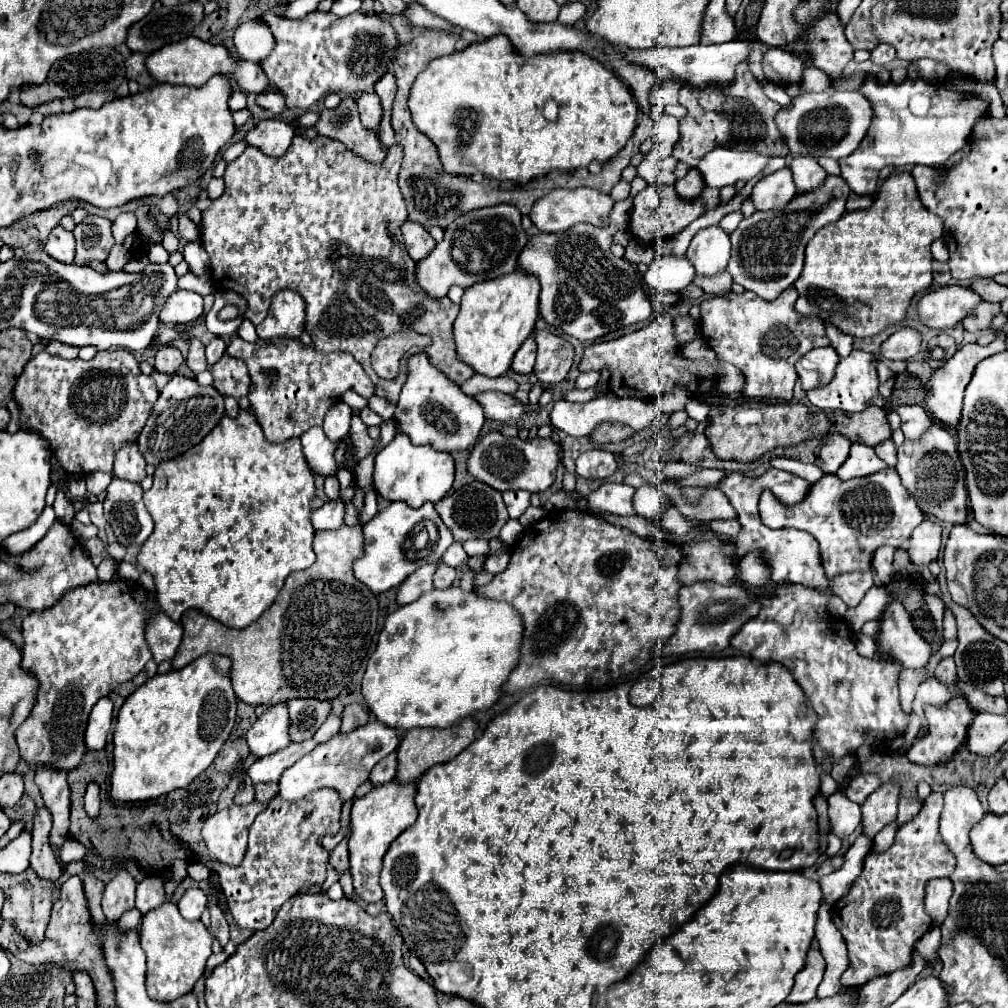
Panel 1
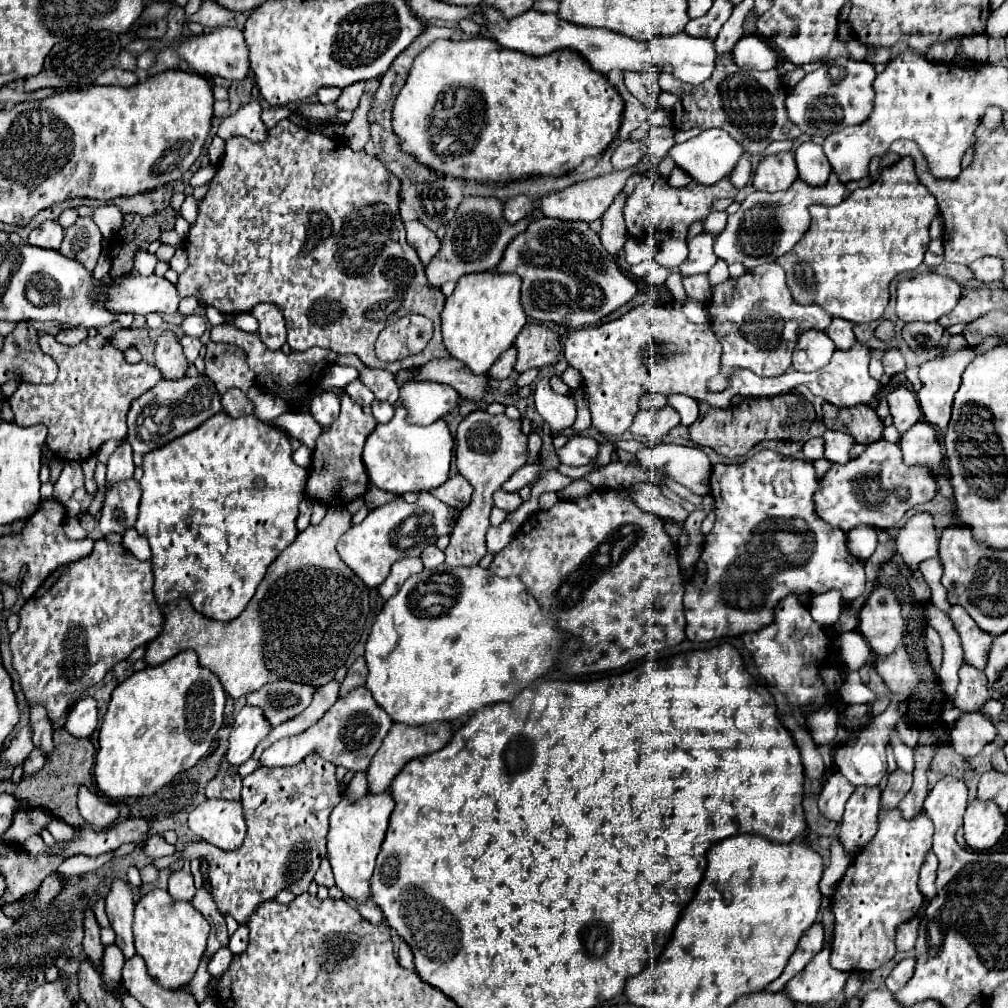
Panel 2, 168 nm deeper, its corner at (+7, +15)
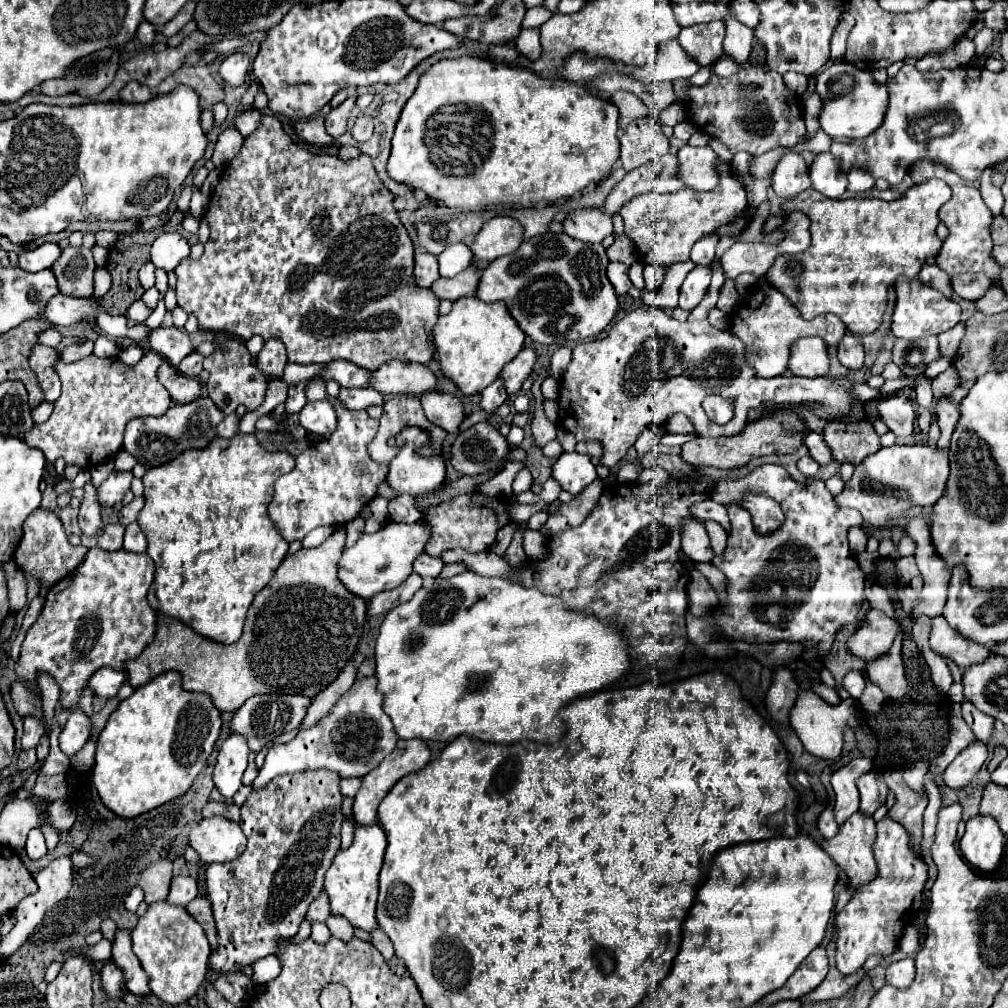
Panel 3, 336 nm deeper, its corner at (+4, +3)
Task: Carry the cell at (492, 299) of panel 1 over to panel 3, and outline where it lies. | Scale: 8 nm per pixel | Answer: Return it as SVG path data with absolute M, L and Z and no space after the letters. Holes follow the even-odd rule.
M469 295L457 299L451 313L437 321L433 329L433 341L443 375L453 379L465 395L473 395L491 385L499 377L501 369L523 349L525 333L513 321L503 301L485 303L479 297Z

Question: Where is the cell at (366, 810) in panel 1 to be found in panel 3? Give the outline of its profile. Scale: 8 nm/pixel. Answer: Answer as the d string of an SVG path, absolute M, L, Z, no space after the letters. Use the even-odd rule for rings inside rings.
M357 825L353 843L347 849L339 849L331 867L325 873L325 891L331 899L331 913L345 915L353 927L361 927L365 931L373 931L377 927L375 919L375 903L377 903L377 889L379 881L377 875L381 871L383 855L385 855L385 829L375 825Z

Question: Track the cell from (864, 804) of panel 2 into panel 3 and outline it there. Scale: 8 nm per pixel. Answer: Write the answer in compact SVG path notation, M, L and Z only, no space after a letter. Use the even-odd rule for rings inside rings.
M857 811L839 827L839 833L831 841L823 841L823 849L847 873L847 879L853 887L875 879L875 837L877 829L873 817Z

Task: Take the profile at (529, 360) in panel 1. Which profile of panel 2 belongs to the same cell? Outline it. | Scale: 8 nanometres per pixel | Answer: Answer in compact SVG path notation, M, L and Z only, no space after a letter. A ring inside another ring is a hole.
M510 347L510 349L506 349L506 351L498 357L498 361L490 367L488 377L490 377L490 379L506 379L506 377L512 373L512 369L514 369L514 361L516 361L516 349Z

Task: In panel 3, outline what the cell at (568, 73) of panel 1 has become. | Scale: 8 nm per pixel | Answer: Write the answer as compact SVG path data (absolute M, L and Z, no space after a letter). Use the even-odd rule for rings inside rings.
M459 57L459 59L441 59L433 63L419 79L419 85L411 99L405 103L403 113L397 121L397 129L393 135L393 149L387 163L387 173L391 179L411 185L413 189L423 189L429 197L439 201L441 205L447 205L451 209L461 211L481 211L493 205L513 205L513 207L533 207L537 201L555 203L557 199L565 195L579 195L591 181L601 181L613 167L613 163L619 159L619 139L617 139L617 119L619 111L611 101L599 99L587 91L585 85L579 85L575 81L567 79L545 79L537 73L531 73L527 69L511 67L507 63L489 61L483 57ZM473 107L483 109L485 113L473 113Z

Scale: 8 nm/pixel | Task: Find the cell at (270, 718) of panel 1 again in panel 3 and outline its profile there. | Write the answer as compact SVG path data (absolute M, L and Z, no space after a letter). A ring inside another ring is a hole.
M239 733L229 735L229 739L223 743L217 757L217 767L213 771L215 787L221 791L223 797L231 799L241 787L241 777L247 767L249 753L251 749L247 745L247 739Z

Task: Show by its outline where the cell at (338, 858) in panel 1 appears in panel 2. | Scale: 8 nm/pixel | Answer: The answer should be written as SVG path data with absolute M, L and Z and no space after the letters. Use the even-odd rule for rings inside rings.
M324 857L324 861L320 863L320 869L318 869L318 873L316 873L314 881L316 881L318 885L324 885L324 887L328 887L328 889L334 885L332 869L330 869L330 863L328 863L328 859L326 859L326 857Z

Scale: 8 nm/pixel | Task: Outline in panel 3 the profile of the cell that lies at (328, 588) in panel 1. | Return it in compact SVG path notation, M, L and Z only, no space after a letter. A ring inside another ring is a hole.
M345 527L335 529L333 535L313 549L299 549L283 559L273 579L263 587L249 611L239 641L231 645L215 643L175 617L159 615L157 617L157 637L141 653L139 659L127 663L127 679L133 687L141 687L147 681L155 679L163 671L179 671L183 675L183 689L209 693L219 711L237 711L249 697L263 694L297 694L315 697L327 685L331 685L347 661L357 653L361 631L367 619L367 601L353 595L343 587L337 577L337 563L345 545Z

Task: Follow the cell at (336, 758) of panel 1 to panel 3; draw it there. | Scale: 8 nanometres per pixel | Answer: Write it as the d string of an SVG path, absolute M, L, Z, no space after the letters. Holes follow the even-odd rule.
M375 677L357 679L353 687L339 699L335 709L323 721L319 721L319 725L299 733L289 743L269 749L265 763L253 781L253 789L263 789L277 775L321 767L339 773L339 777L363 777L373 771L395 749L395 743L399 739L381 703L383 695L377 691Z

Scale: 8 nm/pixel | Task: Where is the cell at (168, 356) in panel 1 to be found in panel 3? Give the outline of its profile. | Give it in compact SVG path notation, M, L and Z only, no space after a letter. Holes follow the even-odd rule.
M163 361L163 365L159 367L159 381L169 391L171 399L175 403L189 403L199 397L201 383L193 377L187 377L185 373L181 373L177 367L169 365L167 361Z

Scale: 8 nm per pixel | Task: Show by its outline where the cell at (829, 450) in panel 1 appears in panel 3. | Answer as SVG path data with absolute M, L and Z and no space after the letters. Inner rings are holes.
M807 455L807 457L801 457L797 461L797 467L799 467L799 471L805 477L815 477L817 475L817 469L819 469L819 463L815 463L815 459L811 455Z

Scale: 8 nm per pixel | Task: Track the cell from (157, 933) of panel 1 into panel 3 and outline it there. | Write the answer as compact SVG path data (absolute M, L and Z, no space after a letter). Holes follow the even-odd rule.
M167 901L151 903L147 913L139 917L131 939L133 953L149 977L149 989L153 995L165 1003L179 1005L197 993L199 985L207 977L211 947L203 927L183 907L173 907Z

